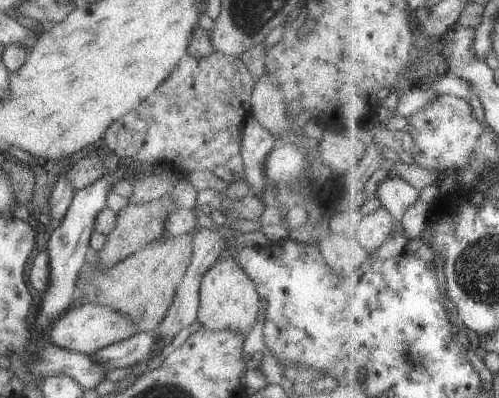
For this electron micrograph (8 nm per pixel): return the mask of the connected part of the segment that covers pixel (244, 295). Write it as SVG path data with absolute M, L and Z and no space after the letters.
M231 257L219 258L208 268L198 288L200 307L197 320L201 328L210 331L231 330L247 335L256 322L258 301L256 288L240 264Z

